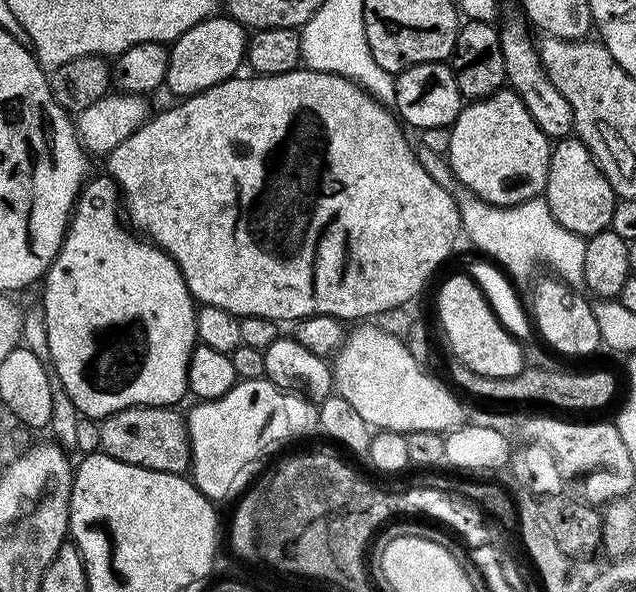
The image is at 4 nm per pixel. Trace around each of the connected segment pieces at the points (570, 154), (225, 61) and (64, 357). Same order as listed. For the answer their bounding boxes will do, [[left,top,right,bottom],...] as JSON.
[[543,138,618,238],[164,14,249,98],[42,174,198,422]]

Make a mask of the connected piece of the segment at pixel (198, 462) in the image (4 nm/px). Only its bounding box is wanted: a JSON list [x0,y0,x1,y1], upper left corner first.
[191,378,320,502]

